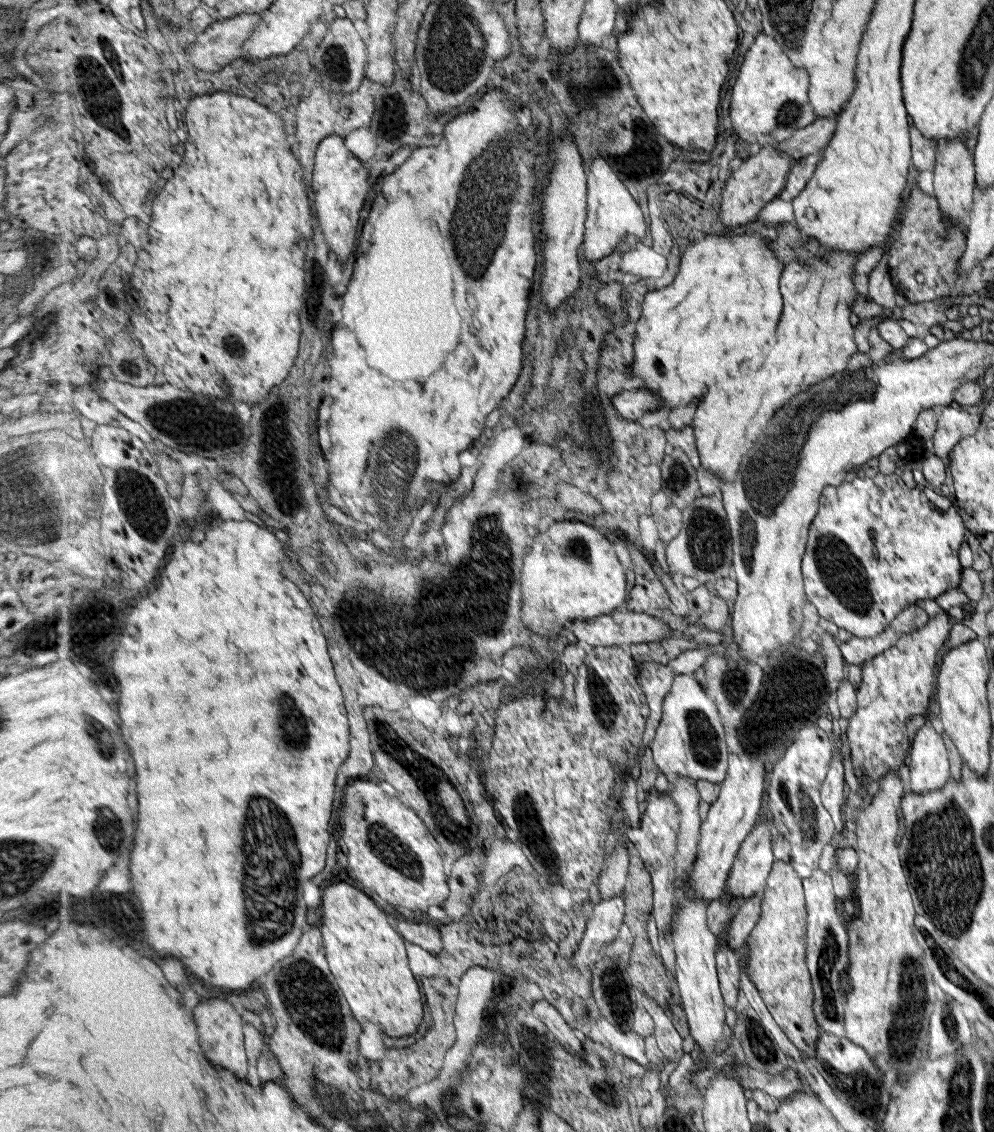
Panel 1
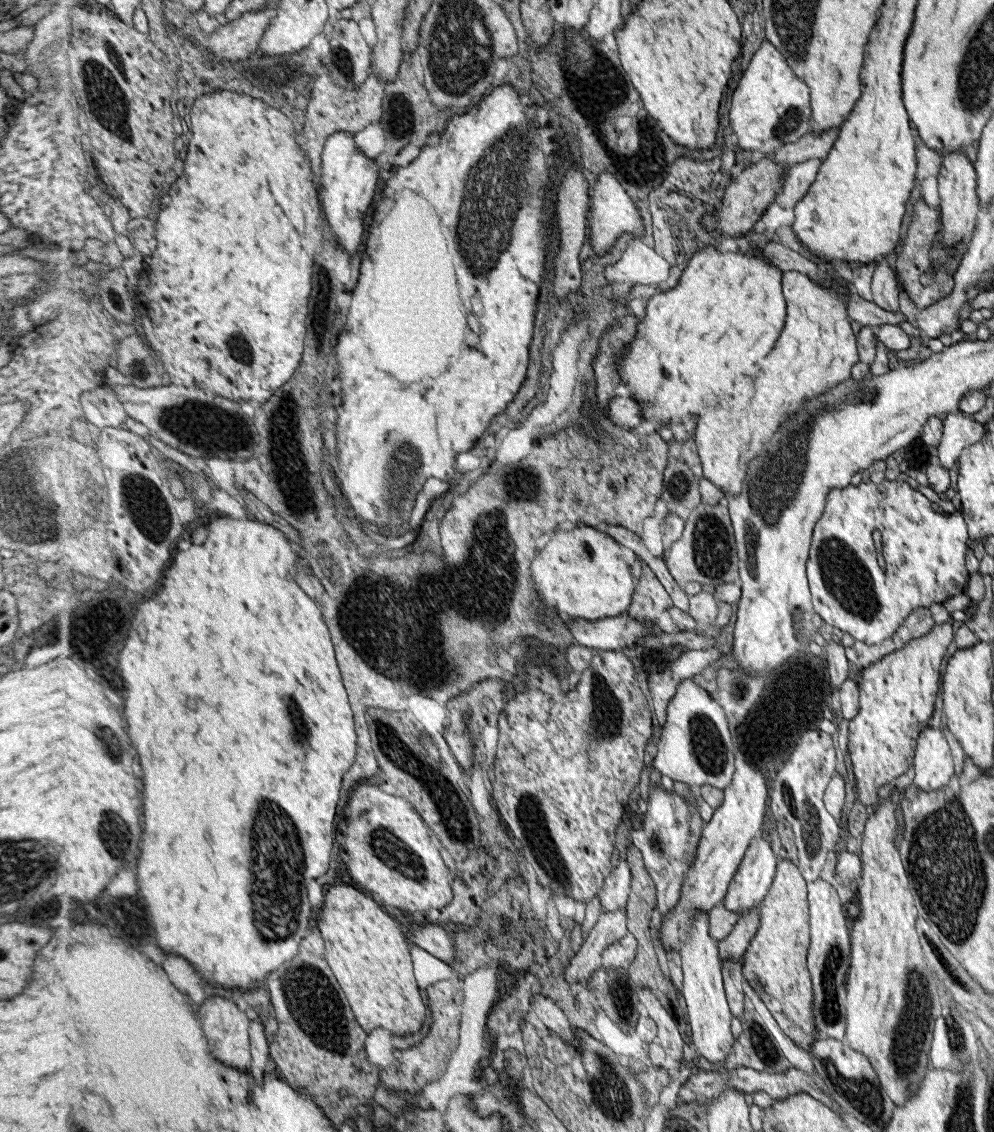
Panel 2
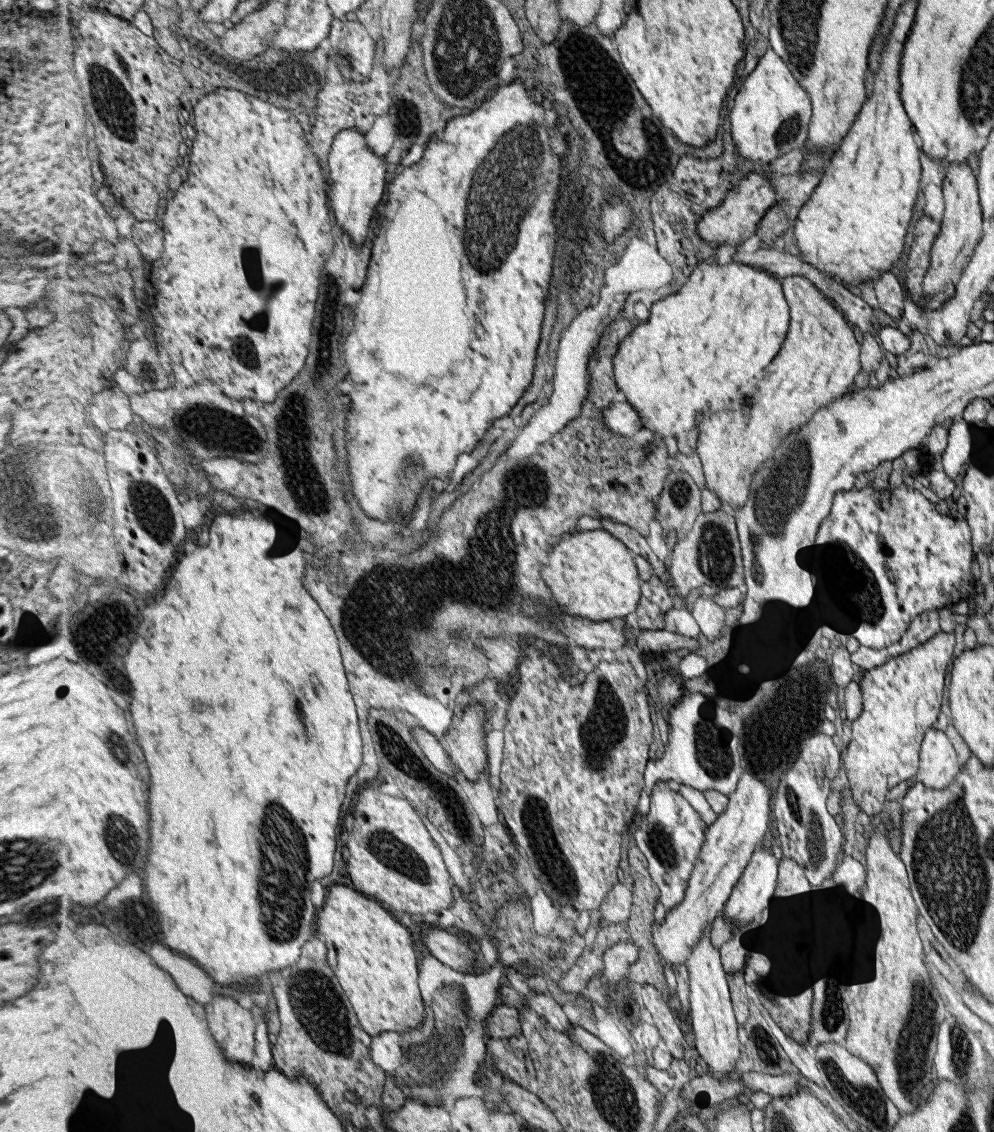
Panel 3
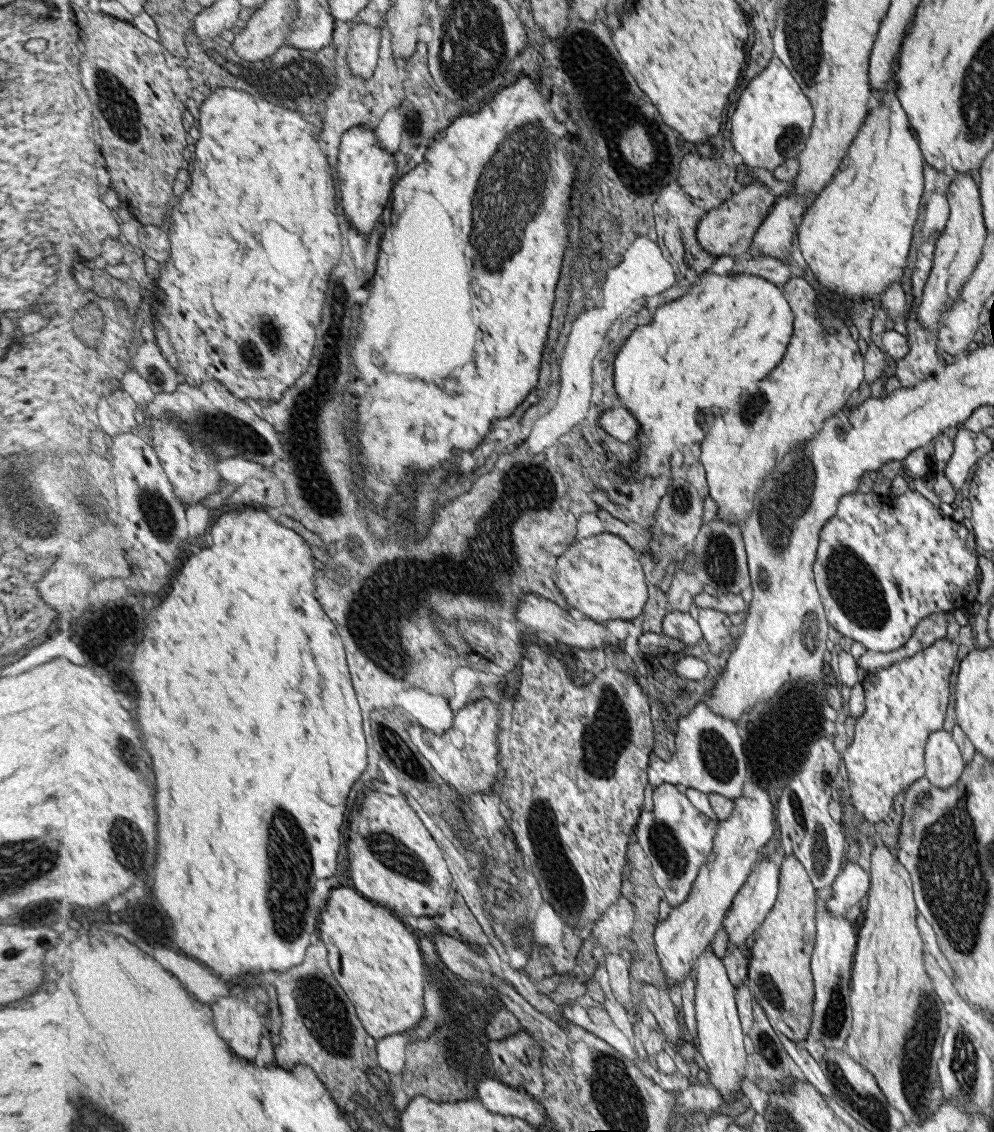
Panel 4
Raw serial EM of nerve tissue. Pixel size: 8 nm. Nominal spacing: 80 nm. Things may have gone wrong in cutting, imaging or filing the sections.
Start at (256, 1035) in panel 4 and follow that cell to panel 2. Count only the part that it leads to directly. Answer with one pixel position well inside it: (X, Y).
(228, 1029)

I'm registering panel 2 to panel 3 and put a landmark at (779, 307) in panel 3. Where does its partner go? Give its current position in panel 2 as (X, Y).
(779, 307)

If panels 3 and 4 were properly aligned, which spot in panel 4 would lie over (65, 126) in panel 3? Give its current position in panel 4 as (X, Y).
(65, 126)

